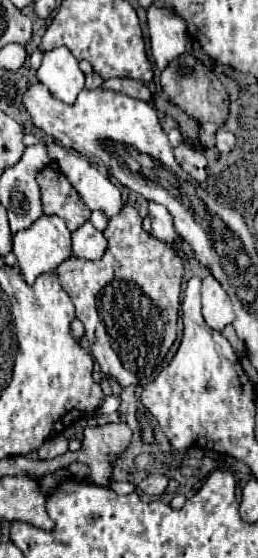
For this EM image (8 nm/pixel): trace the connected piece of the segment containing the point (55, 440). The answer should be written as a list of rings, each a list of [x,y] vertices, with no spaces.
[[[54,435],[48,437],[44,445],[38,449],[38,459],[54,459],[66,451],[68,451],[68,439],[62,435]]]

